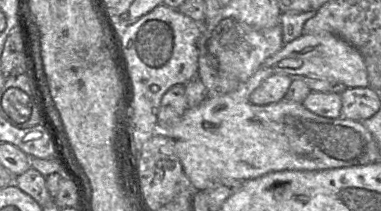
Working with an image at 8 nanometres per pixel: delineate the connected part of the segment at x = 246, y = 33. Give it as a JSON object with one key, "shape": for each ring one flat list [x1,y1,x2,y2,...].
{"shape":[[233,18,223,19,212,31,208,41,208,49,217,58,220,69,238,78,241,83,247,81,259,66,283,45,282,27,279,23,271,28,261,29]]}

